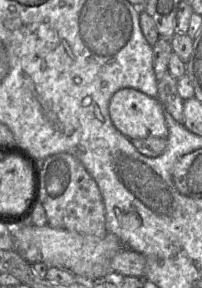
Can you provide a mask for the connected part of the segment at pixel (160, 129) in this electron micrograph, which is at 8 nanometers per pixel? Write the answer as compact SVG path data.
M129 87L115 92L109 103L113 125L130 140L167 138L164 109L157 98Z

